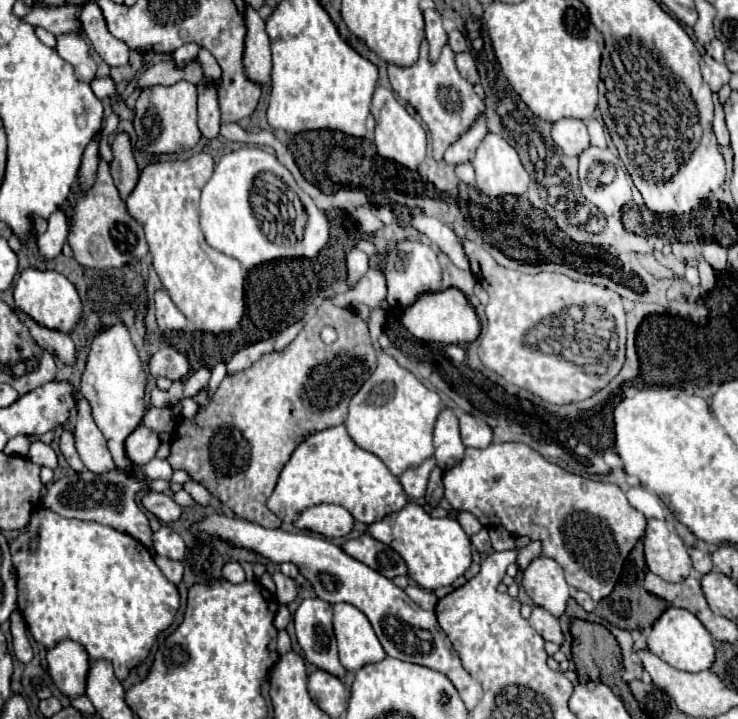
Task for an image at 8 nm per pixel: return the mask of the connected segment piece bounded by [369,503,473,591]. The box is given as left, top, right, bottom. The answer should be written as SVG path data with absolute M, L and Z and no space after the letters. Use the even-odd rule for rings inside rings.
M407 503L401 511L395 511L381 521L369 525L369 535L377 541L393 547L407 563L409 577L423 589L437 589L451 585L471 565L471 539L455 519L435 519L419 503Z

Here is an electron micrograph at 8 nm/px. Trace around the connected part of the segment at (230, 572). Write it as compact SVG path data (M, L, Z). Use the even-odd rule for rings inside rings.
M237 561L225 563L225 567L223 567L223 577L225 577L227 581L231 581L231 583L241 583L241 581L245 581L243 567L241 567Z

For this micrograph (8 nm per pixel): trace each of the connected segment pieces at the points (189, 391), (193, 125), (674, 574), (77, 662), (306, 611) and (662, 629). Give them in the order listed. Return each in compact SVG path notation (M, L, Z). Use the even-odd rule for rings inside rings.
M201 367L195 373L191 373L184 382L184 398L192 397L205 388L205 385L209 383L209 377L211 377L211 369L207 369L207 367Z
M187 81L175 85L145 87L135 105L135 131L141 147L147 153L181 153L199 143L201 133L197 127L197 89Z
M649 519L643 537L645 561L651 573L665 581L683 581L691 571L691 559L677 531L669 529L665 521Z
M63 639L47 649L49 675L63 695L81 695L89 671L89 655L77 641Z
M303 599L293 615L299 645L305 659L319 669L325 669L339 679L345 679L345 669L337 657L337 643L331 627L331 605L323 599Z
M669 607L661 613L661 617L653 623L649 637L647 637L647 647L653 651L657 657L673 665L675 669L683 671L703 671L709 669L715 661L715 647L713 647L713 637L709 631L703 627L703 623L687 609L679 607Z

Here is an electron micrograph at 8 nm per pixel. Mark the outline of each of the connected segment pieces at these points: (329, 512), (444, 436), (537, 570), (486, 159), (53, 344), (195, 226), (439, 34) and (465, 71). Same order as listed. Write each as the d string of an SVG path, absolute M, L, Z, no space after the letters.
M321 503L301 511L299 517L293 521L293 525L297 529L309 529L313 533L319 533L331 539L331 537L347 535L353 527L353 517L341 505Z
M443 409L435 423L435 459L437 465L445 471L451 465L457 465L463 459L465 445L459 435L459 419L453 409Z
M535 557L525 569L521 585L535 605L543 605L551 615L559 617L565 611L569 599L569 587L563 577L563 569L555 559Z
M499 133L485 135L475 153L473 167L477 175L475 187L489 197L505 193L523 195L531 181L517 151Z
M15 309L19 321L29 329L31 337L43 345L45 349L49 349L55 357L63 359L63 363L71 365L75 363L75 345L71 341L71 337L67 333L61 333L61 331L55 331L55 329L49 329L49 327L43 327L39 325L35 319L31 319L27 313Z
M197 153L183 161L153 161L127 197L127 211L143 227L153 267L171 293L171 299L195 329L223 333L237 329L243 311L243 283L247 271L241 263L207 245L199 225L199 193L209 181L215 161L209 153Z
M427 9L427 11L423 11L423 15L425 15L425 37L429 41L429 57L431 57L431 61L435 61L435 57L439 57L443 45L447 45L447 33L443 29L441 15L437 9Z
M469 51L459 53L457 59L455 59L455 63L457 63L457 69L459 69L459 73L461 73L463 79L467 79L471 85L479 83L479 71L477 71L475 59L473 59L473 55Z

